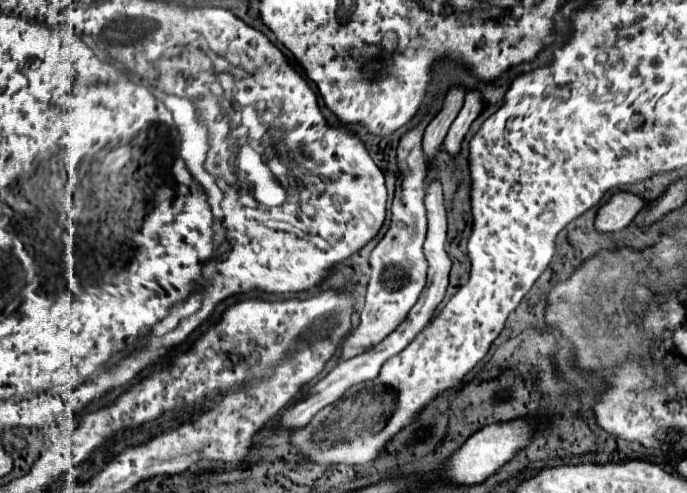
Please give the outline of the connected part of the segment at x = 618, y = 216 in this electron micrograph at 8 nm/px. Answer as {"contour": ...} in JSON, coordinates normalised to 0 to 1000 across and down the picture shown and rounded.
{"contour":[[[895,389],[872,426],[866,438],[866,467],[869,471],[901,471],[910,458],[916,458],[921,450],[921,438],[927,438],[927,430],[939,418],[942,410],[927,398],[927,394],[916,394],[916,389]]]}

